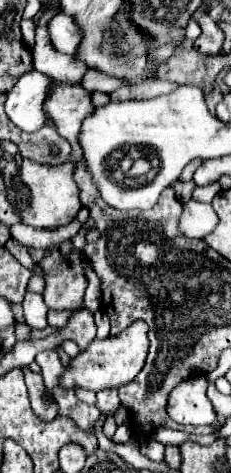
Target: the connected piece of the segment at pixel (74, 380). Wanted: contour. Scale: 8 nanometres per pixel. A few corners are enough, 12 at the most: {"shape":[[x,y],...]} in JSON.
{"shape":[[137,320],[93,340],[59,378],[63,390],[101,392],[135,378],[149,350]]}

